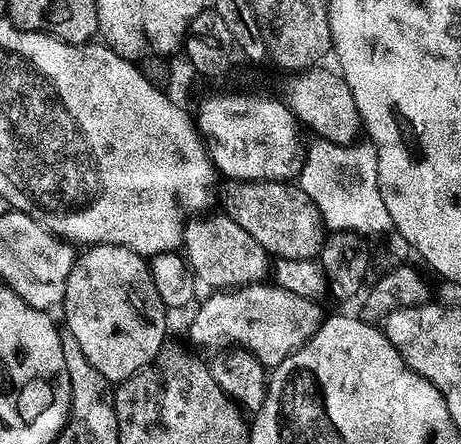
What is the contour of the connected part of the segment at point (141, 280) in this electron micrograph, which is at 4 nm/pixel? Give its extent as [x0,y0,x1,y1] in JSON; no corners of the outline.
[62,244,168,384]

